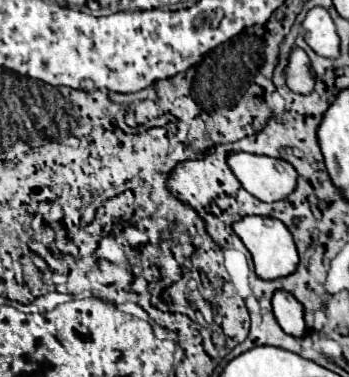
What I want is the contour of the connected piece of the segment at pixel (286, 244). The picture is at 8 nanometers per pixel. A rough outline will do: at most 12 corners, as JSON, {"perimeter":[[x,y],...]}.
{"perimeter":[[279,219],[233,223],[261,279],[277,279],[299,263]]}

